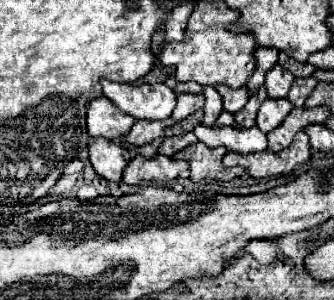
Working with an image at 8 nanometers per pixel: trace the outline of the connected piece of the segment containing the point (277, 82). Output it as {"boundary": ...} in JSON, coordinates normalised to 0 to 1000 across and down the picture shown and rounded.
{"boundary":[[[826,213],[802,240],[796,280],[790,280],[796,300],[802,300],[802,327],[856,327],[874,273],[880,273],[880,253],[856,227],[844,227],[838,213]]]}

